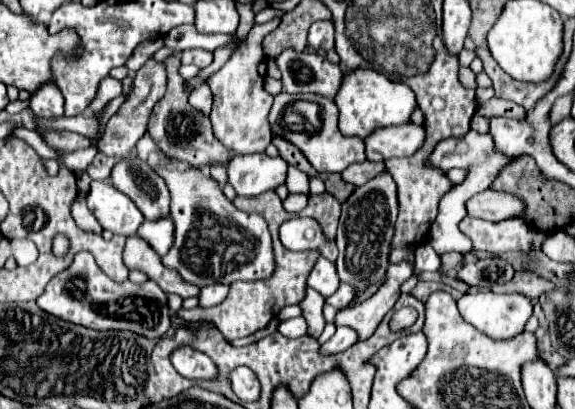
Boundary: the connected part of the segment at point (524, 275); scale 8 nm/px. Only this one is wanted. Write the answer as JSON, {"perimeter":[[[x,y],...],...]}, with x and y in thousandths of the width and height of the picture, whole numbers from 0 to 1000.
{"perimeter":[[[903,660],[896,665],[896,675],[871,699],[857,699],[857,714],[906,714],[920,729],[937,729],[941,719],[951,719],[958,709],[965,709],[965,694],[958,685],[941,680],[934,665],[920,665],[920,660]]]}

